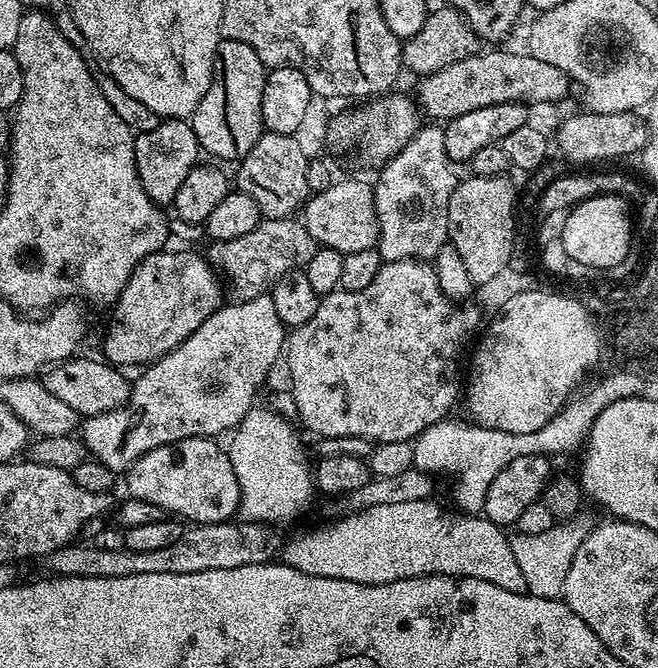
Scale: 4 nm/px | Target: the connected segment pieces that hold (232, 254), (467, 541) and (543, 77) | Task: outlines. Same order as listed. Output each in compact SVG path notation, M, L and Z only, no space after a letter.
M264 218L258 227L250 230L250 234L242 234L242 238L217 240L211 247L206 256L212 267L222 273L228 284L232 283L233 290L237 292L235 295L239 299L253 300L265 295L287 272L303 269L315 254L318 245L299 219Z
M435 499L410 501L401 503L390 503L389 505L370 506L353 511L350 515L341 518L337 524L324 524L321 528L316 528L313 532L304 532L301 536L296 536L292 541L285 543L282 548L283 563L289 564L294 570L302 570L302 574L314 574L322 578L338 578L346 582L358 582L359 584L389 584L395 580L405 580L406 578L418 578L419 576L469 576L470 578L482 578L482 582L494 582L494 586L502 586L502 590L510 590L510 594L522 594L528 592L526 578L522 575L522 569L518 566L518 561L514 558L514 550L510 550L510 536L501 525L495 524L483 514L465 514L451 507L443 508L440 504L435 504Z
M481 50L475 56L462 58L454 66L446 66L423 77L420 83L418 104L425 117L433 116L433 121L447 122L470 110L482 110L482 106L495 104L519 104L521 102L560 102L568 92L570 79L559 68L526 54L507 50L487 52Z

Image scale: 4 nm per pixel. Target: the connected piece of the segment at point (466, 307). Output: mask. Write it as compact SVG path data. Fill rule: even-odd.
M413 258L381 263L370 286L353 292L337 290L321 295L314 318L291 329L286 340L286 364L288 360L295 415L300 416L301 425L304 423L310 431L332 440L365 436L376 444L415 441L430 426L449 419L451 412L448 411L459 400L461 403L462 373L466 368L464 351L468 343L470 348L477 339L481 328L479 310L472 302L449 298L429 261Z

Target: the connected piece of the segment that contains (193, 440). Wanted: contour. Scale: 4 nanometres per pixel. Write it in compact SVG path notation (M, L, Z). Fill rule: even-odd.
M191 436L142 454L126 473L127 495L154 502L170 514L177 512L193 525L231 521L240 511L240 486L227 451L216 443L212 438Z

